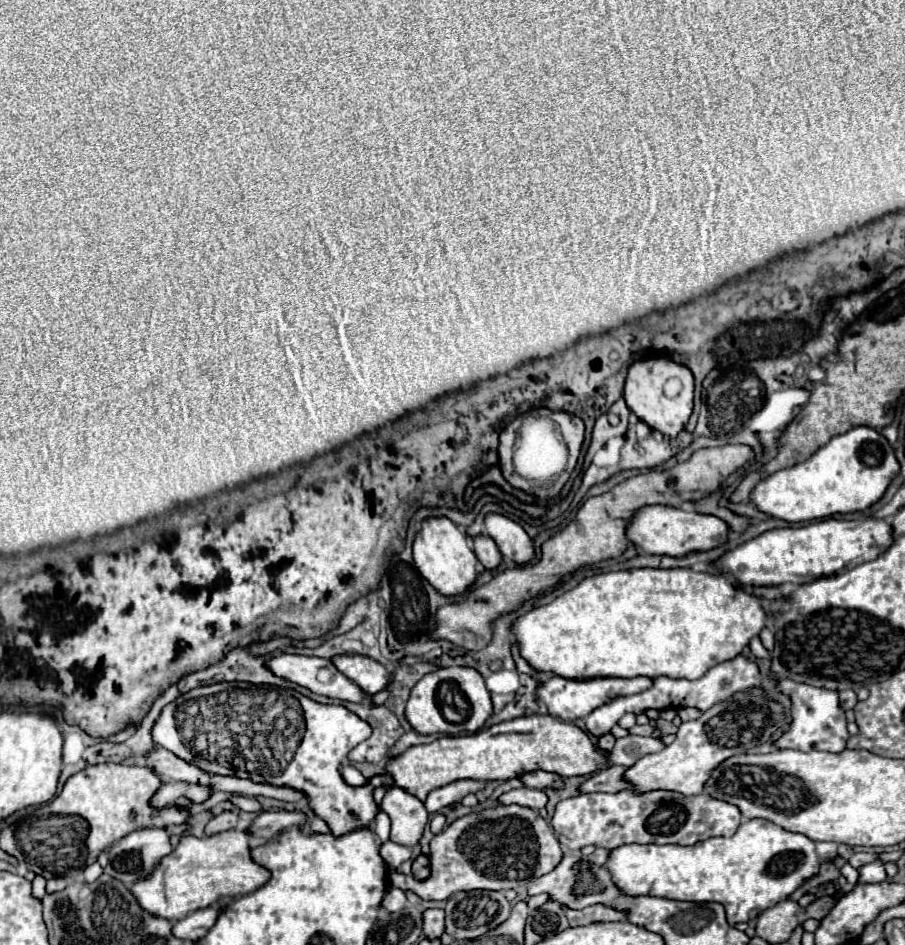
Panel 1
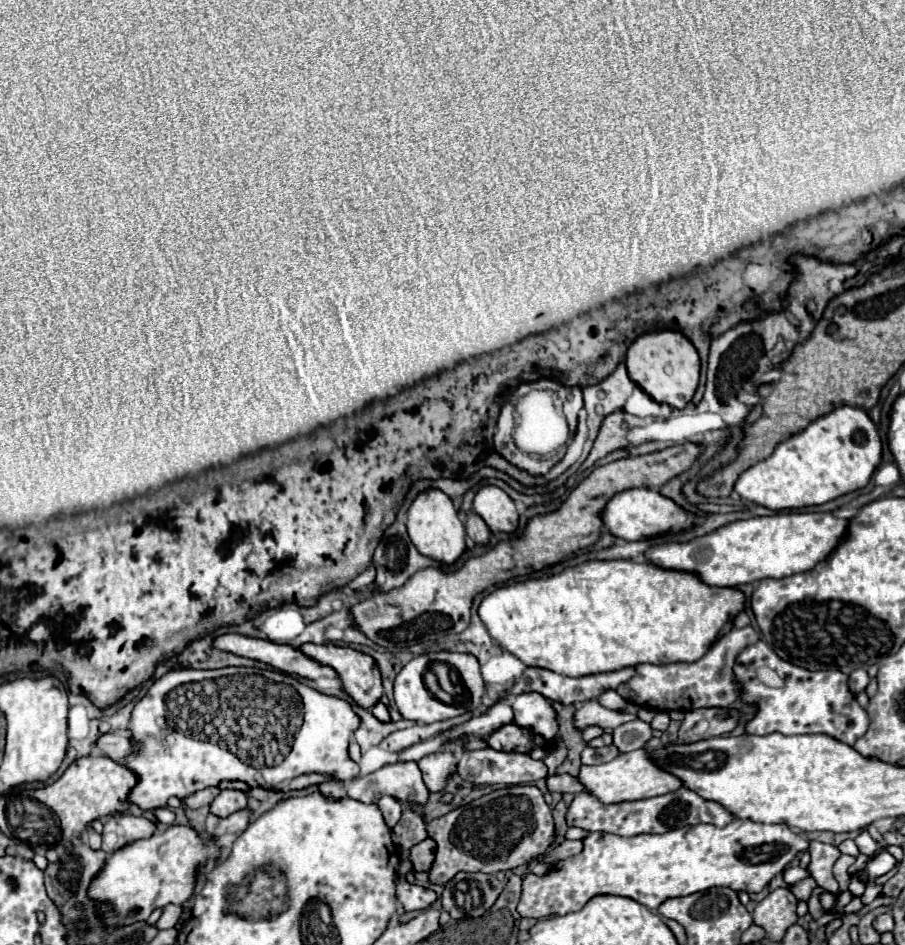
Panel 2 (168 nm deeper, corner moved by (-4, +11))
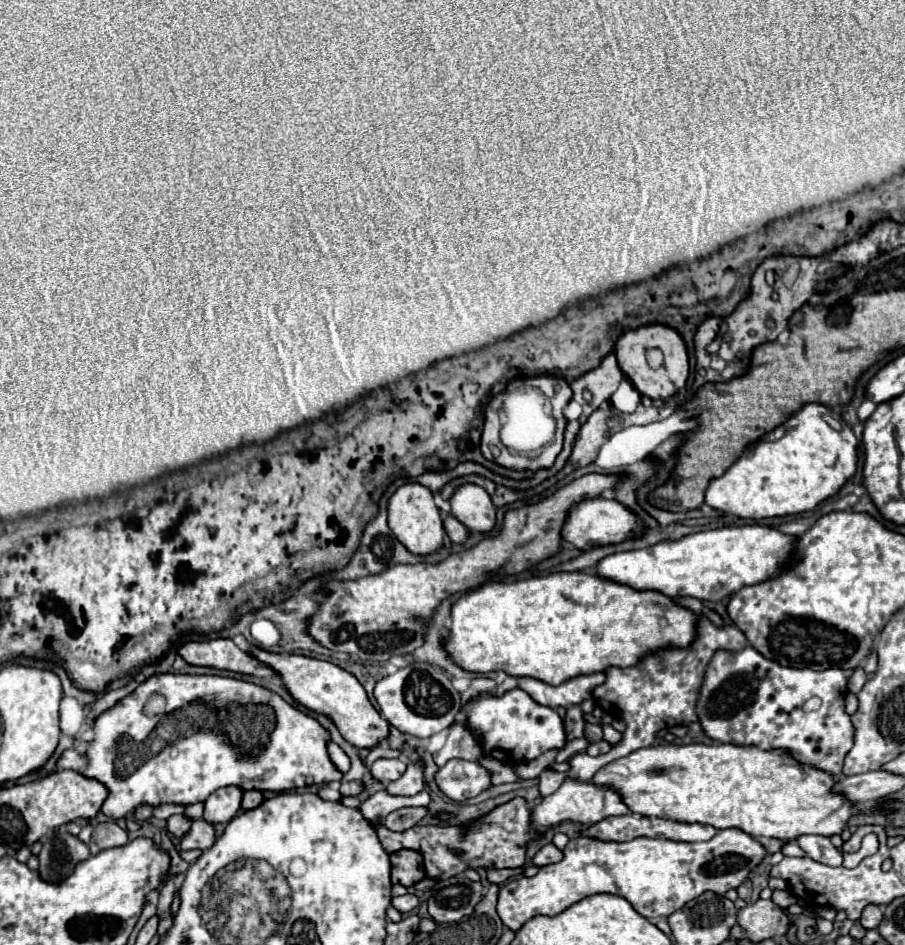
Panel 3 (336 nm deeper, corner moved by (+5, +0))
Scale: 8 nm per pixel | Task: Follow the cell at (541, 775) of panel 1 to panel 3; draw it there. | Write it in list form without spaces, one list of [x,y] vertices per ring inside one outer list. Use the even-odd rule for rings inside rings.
[[[451,759],[435,773],[437,787],[453,801],[467,801],[491,787],[489,771],[477,763]]]

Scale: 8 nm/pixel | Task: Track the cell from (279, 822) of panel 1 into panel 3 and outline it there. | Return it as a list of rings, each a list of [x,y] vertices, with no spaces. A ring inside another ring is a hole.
[[[197,819],[191,823],[191,829],[181,837],[181,849],[209,849],[215,843],[215,829],[205,819]]]

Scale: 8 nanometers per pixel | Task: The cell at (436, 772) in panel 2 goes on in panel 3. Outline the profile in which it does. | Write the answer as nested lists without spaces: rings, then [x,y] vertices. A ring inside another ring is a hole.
[[[423,763],[407,765],[407,771],[397,779],[387,783],[387,793],[391,795],[417,795],[423,791]]]

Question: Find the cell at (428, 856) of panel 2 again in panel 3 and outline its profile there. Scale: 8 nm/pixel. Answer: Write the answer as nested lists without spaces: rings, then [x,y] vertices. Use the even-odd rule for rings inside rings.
[[[395,851],[391,853],[391,881],[411,887],[425,877],[423,857],[417,851]]]

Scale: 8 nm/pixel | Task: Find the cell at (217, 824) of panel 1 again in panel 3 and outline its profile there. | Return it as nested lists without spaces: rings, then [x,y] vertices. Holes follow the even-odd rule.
[[[221,787],[205,801],[205,821],[229,823],[241,807],[243,791],[239,787]]]

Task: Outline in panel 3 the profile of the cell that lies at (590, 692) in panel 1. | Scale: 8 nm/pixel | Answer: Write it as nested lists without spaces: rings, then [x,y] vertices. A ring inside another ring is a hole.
[[[591,673],[591,675],[577,675],[573,679],[567,679],[565,683],[553,687],[533,677],[507,676],[505,681],[498,685],[496,695],[500,697],[503,693],[519,687],[527,691],[537,703],[547,707],[571,707],[579,705],[585,699],[591,699],[593,689],[605,681],[603,673]]]

